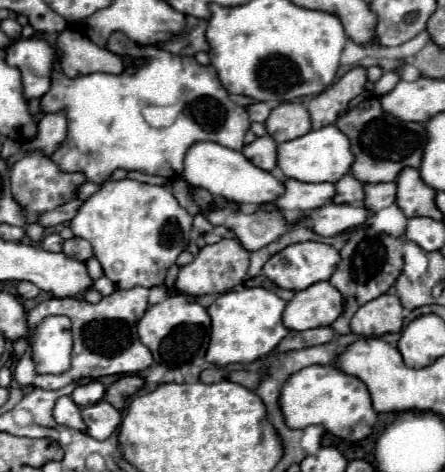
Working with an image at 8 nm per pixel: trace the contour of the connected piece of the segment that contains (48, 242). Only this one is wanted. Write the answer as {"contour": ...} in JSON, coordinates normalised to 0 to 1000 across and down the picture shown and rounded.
{"contour":[[[110,496],[97,504],[92,525],[110,530],[110,534],[137,534],[137,517],[142,517],[142,504],[133,496]]]}

